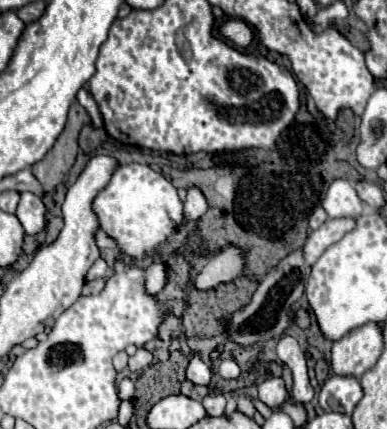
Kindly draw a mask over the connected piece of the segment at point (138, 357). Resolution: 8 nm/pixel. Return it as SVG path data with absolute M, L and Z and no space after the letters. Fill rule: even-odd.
M141 348L141 350L137 350L137 352L129 358L129 368L131 368L131 370L141 370L141 368L149 366L151 360L153 360L153 354L147 352L145 348ZM143 356L145 356L145 358L143 358ZM147 356L149 356L149 358L147 358Z

